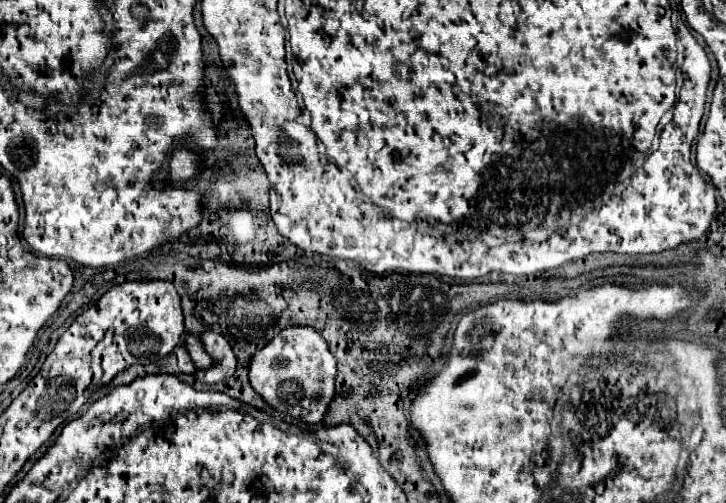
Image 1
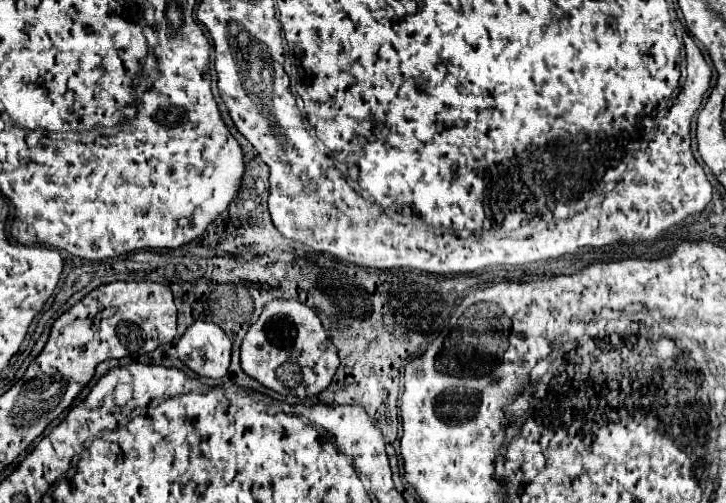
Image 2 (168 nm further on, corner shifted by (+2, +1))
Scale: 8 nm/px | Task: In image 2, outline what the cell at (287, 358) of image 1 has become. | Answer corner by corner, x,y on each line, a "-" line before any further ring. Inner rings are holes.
277,298
273,302
267,302
263,306
261,316
257,318
257,322
253,322
241,342
241,368
255,378
257,382
261,382
265,388
275,390
279,394
295,394
295,396
315,396
321,390
325,390
329,386
329,382
335,376
335,370
339,366
339,356
337,356
337,348
331,342
331,338
327,336
325,328
321,326
319,316
301,300
297,298

